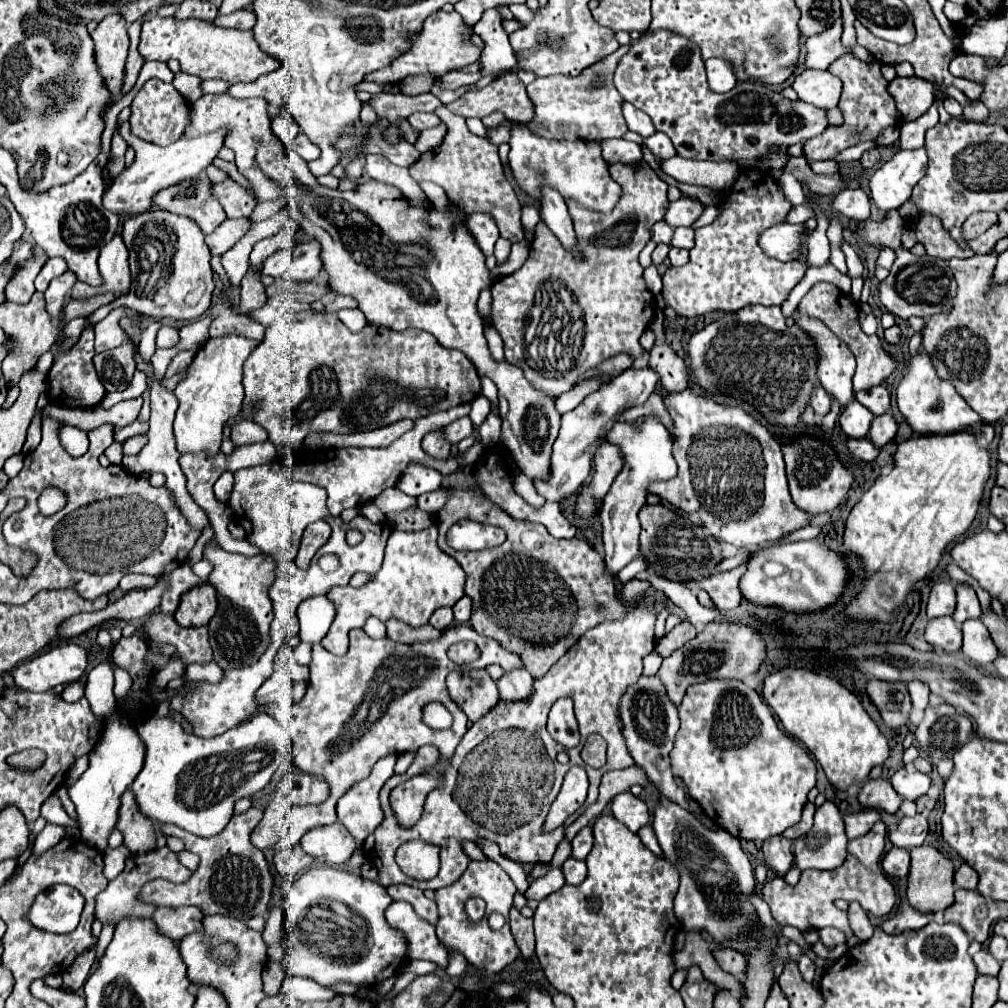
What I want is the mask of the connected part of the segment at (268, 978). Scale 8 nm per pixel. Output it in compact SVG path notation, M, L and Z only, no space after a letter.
M268 962L268 964L266 964L266 970L264 970L264 976L262 976L264 994L266 994L266 996L278 994L280 988L282 988L284 978L286 978L286 972L284 972L282 962Z

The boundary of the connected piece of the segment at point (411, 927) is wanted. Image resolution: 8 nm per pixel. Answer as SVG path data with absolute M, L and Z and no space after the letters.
M392 902L386 914L390 914L390 924L406 934L408 958L422 958L438 966L448 966L448 952L440 946L434 926L420 918L408 902Z

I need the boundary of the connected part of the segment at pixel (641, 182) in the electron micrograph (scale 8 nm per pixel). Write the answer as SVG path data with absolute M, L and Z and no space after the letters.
M640 160L636 168L620 162L610 164L610 176L616 178L622 188L622 196L614 206L614 212L602 214L586 210L574 200L566 200L574 222L576 244L582 254L580 260L560 244L560 240L550 232L550 228L546 228L546 224L538 222L536 238L530 244L530 256L524 266L514 274L500 278L492 286L492 324L504 340L506 360L510 364L518 364L534 388L542 388L552 396L568 392L574 386L574 380L578 380L582 372L600 364L600 360L608 360L620 352L630 352L634 358L638 358L642 354L638 338L654 316L652 304L656 304L656 298L646 288L638 254L652 238L652 226L666 214L666 206L670 204L666 198L668 184L662 182L644 160Z

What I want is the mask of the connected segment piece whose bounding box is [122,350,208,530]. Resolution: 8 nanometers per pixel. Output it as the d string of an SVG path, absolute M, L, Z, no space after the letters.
M138 350L134 354L134 360L136 360L136 368L142 370L146 374L146 380L150 382L150 406L152 406L152 414L150 414L150 430L148 430L148 444L146 444L146 448L138 456L124 456L122 466L128 468L134 474L142 474L142 472L162 472L166 476L166 488L170 488L170 492L174 492L176 504L182 510L182 514L190 520L190 524L194 524L194 528L200 528L202 530L208 524L208 516L192 500L192 496L186 490L186 476L182 474L180 464L178 464L180 452L176 450L176 440L174 440L174 434L172 434L172 422L174 422L176 408L178 408L178 398L174 396L172 390L168 390L168 388L162 386L162 380L154 380L154 368L152 368L152 364L150 362L146 364L142 360L142 356L140 356Z

